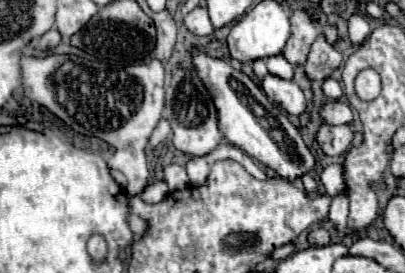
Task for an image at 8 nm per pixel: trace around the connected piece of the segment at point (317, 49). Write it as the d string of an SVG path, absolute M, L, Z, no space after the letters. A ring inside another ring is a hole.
M320 34L308 52L304 74L310 82L324 80L340 66L340 62L342 62L342 54L336 48L332 48L332 44L326 42L324 34Z

